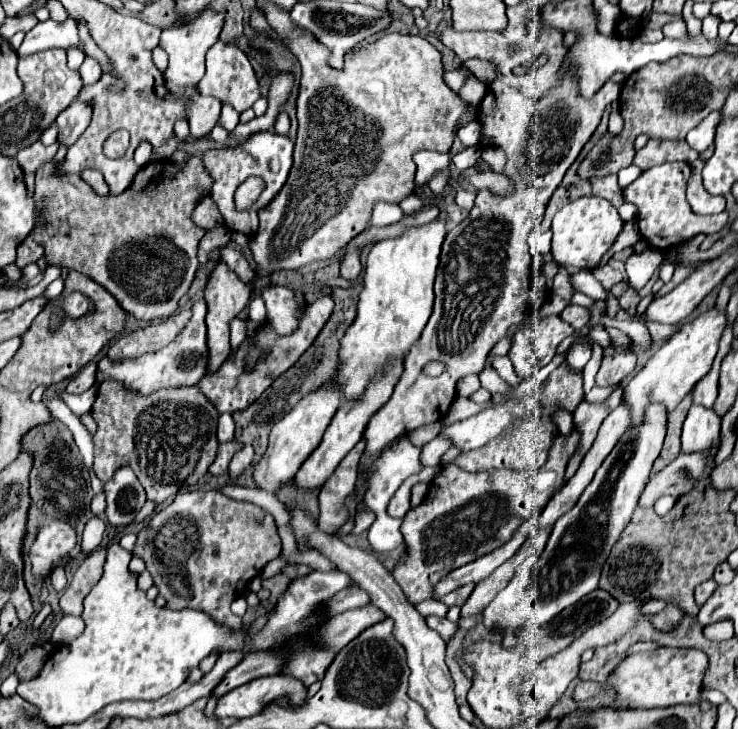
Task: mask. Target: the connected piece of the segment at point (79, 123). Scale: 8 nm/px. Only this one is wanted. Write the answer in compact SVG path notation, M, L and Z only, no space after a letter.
M73 103L71 107L67 107L57 117L57 127L59 127L57 143L59 143L59 147L73 145L79 139L79 135L85 131L85 127L89 125L89 119L91 119L91 105Z

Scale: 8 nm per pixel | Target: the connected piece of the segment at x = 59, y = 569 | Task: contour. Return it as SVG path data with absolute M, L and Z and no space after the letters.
M64 563L58 565L50 575L51 584L58 592L66 587L67 580L64 572Z

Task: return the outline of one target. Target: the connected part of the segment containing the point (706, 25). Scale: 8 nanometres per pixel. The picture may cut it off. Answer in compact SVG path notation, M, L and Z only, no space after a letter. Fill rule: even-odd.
M711 14L702 20L702 32L708 40L717 38L720 23L721 19Z

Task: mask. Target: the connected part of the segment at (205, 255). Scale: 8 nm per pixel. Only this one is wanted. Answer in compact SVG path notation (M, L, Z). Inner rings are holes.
M215 227L211 231L205 233L205 237L199 243L199 251L197 251L197 259L199 259L199 267L205 267L209 261L209 253L211 249L217 247L225 247L231 239L231 231L227 227Z

